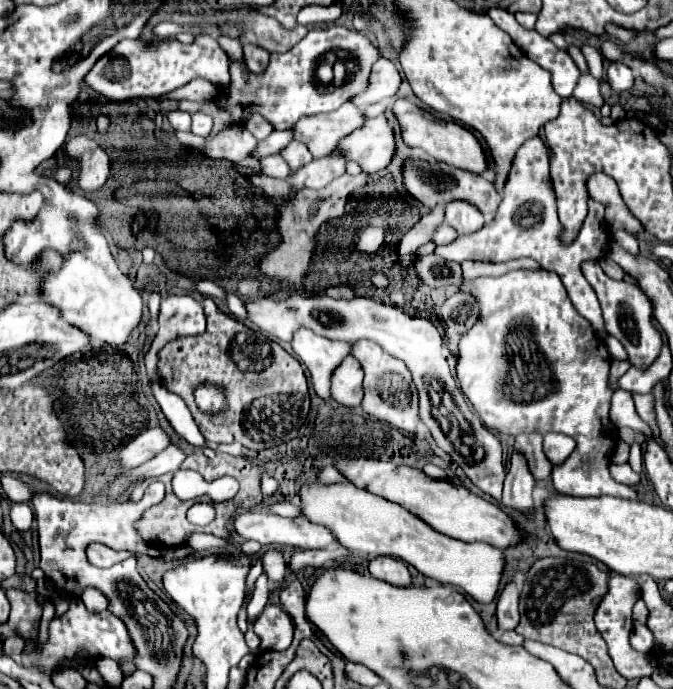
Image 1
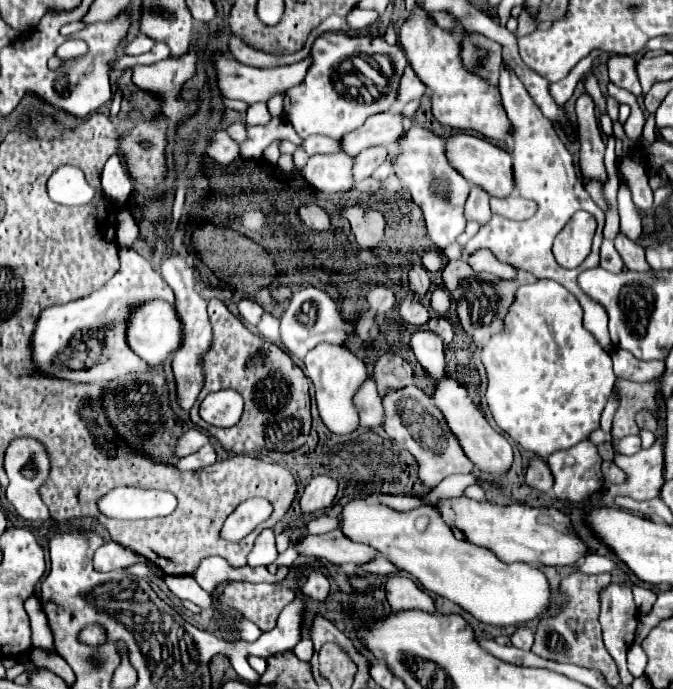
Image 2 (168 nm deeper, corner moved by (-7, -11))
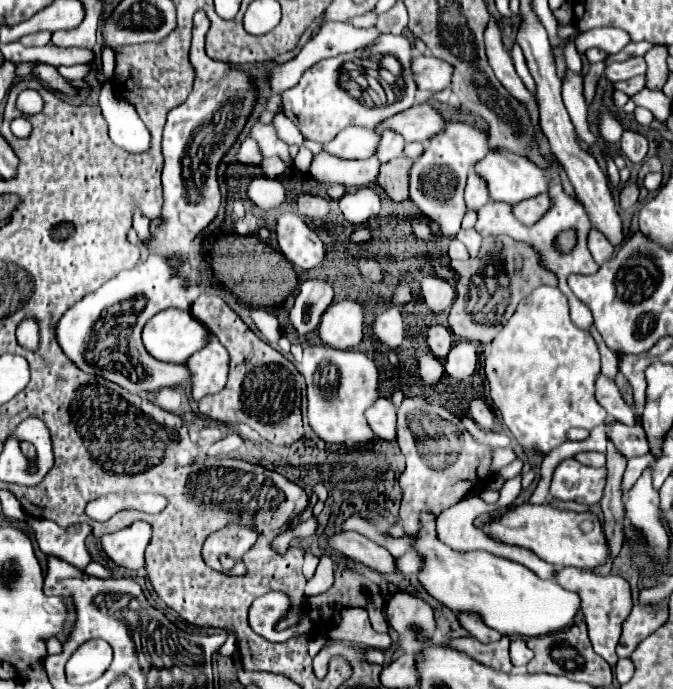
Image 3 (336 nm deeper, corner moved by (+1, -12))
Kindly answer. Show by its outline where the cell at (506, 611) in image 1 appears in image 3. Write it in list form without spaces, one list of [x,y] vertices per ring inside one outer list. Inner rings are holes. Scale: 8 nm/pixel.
[[[512,640],[510,644],[510,658],[516,670],[524,670],[526,664],[532,660],[532,650],[526,646],[524,640]]]

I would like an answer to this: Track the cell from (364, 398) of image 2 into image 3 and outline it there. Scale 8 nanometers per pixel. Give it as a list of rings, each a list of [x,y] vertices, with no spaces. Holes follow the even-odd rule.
[[[380,398],[368,410],[368,422],[372,424],[372,430],[378,438],[396,440],[396,406],[390,400]]]

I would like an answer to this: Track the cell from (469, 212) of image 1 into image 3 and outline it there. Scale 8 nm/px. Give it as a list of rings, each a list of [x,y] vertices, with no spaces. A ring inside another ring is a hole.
[[[470,172],[468,176],[468,184],[466,184],[466,204],[468,208],[482,208],[488,200],[490,200],[490,194],[488,194],[488,186],[484,182],[484,178],[480,178],[476,172]]]

